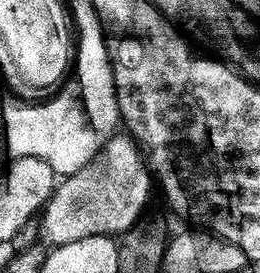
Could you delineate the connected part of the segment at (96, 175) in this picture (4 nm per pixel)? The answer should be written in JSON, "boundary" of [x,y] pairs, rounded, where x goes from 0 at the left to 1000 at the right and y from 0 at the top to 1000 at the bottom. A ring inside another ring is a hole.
{"boundary":[[[492,495],[462,498],[419,502],[415,520],[369,557],[362,582],[346,582],[346,597],[331,597],[331,612],[258,637],[219,674],[215,696],[200,703],[200,722],[185,733],[154,795],[158,879],[173,894],[212,905],[285,890],[285,875],[473,861],[558,791],[558,784],[550,788],[554,762],[565,758],[569,733],[585,722],[592,652],[523,516]]]}

